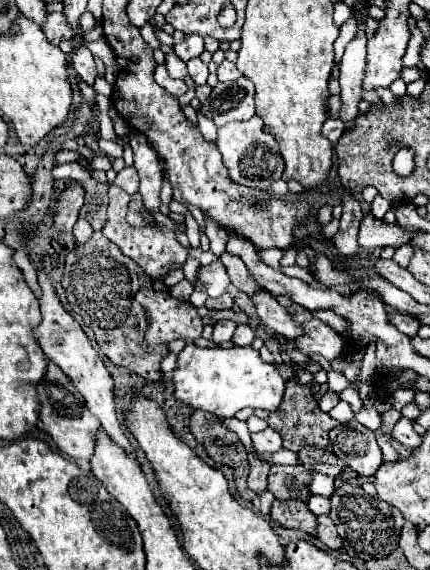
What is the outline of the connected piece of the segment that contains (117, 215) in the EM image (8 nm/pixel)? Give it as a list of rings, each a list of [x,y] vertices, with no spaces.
[[[110,184],[108,188],[108,207],[107,207],[107,223],[103,227],[103,235],[113,241],[115,245],[119,245],[119,249],[131,257],[139,267],[145,269],[145,273],[151,279],[161,279],[167,271],[169,265],[179,263],[183,265],[187,259],[187,249],[175,239],[175,233],[171,233],[169,229],[153,229],[153,227],[131,227],[125,219],[127,215],[128,205],[131,200],[129,195],[125,195],[125,191],[116,185]]]

